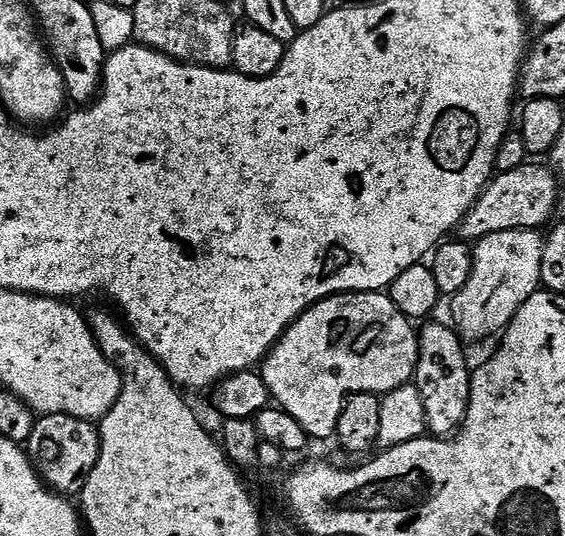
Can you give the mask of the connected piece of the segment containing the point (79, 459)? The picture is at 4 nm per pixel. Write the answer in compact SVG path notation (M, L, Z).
M41 415L26 444L28 460L57 495L75 496L86 485L86 477L94 473L100 452L100 428L93 420L69 415Z

